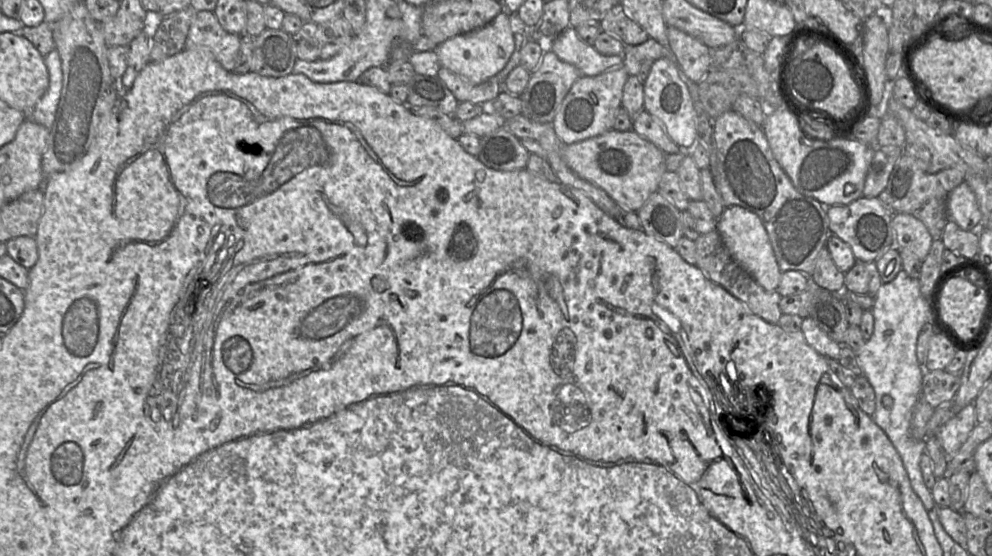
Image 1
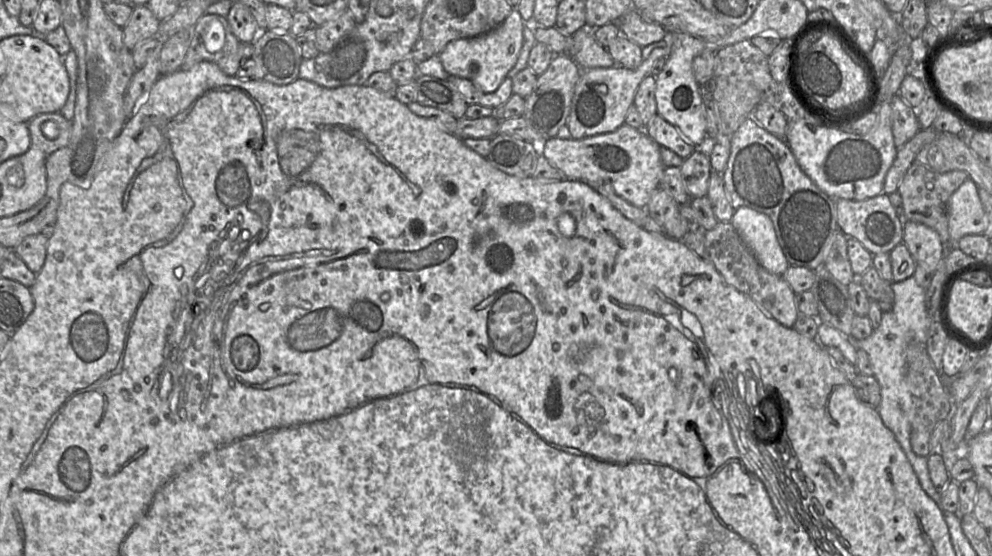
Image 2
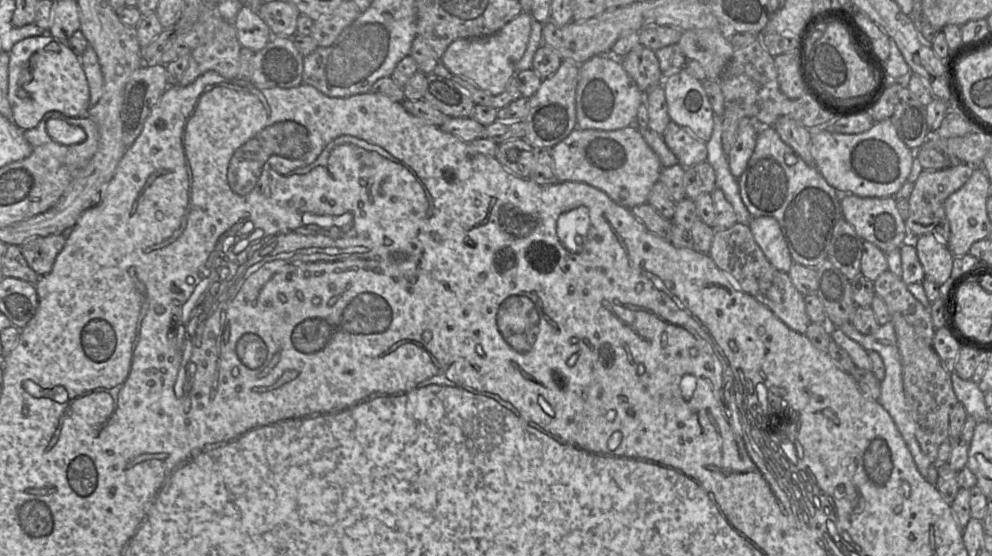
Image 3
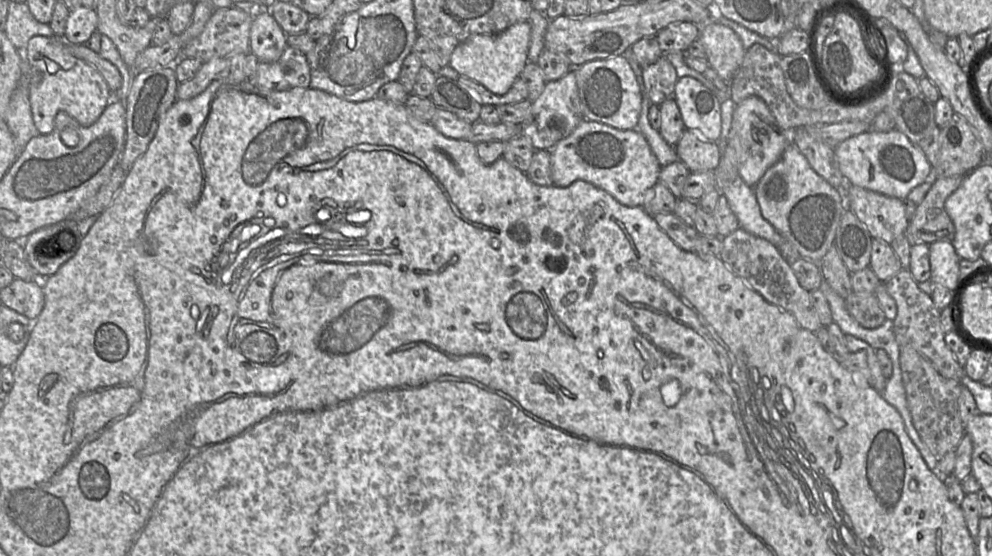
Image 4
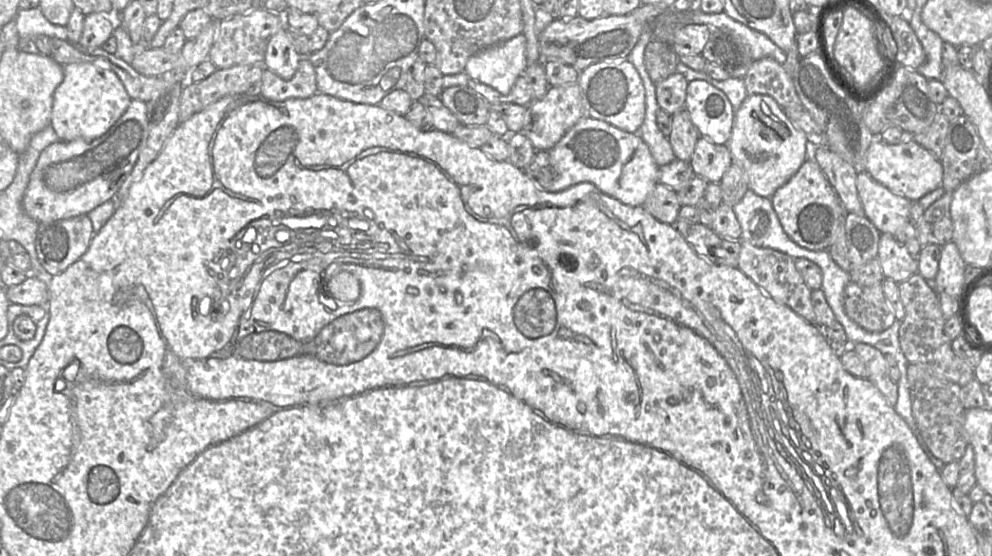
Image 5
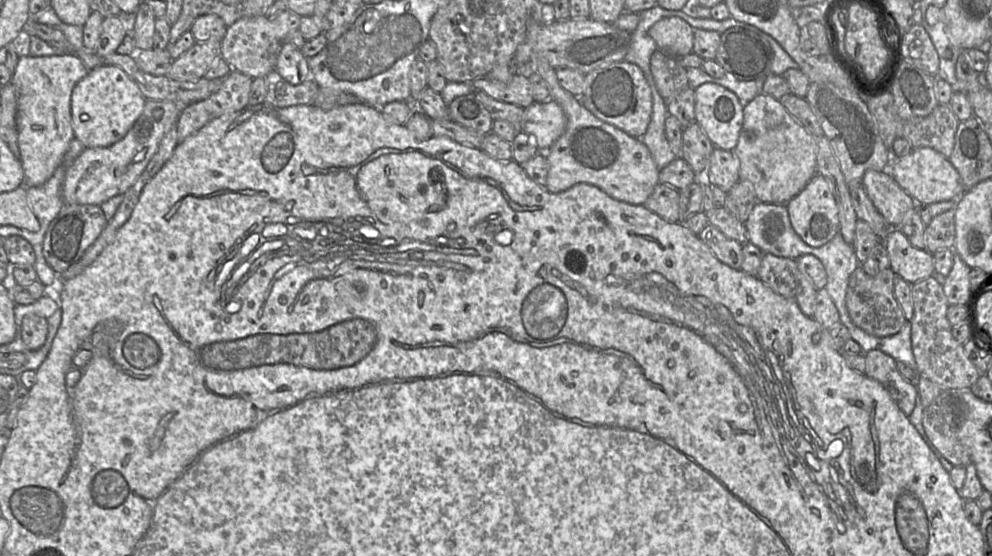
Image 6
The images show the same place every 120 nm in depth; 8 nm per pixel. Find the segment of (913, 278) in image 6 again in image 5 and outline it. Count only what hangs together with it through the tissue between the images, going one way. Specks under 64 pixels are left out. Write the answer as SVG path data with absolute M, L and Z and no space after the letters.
M890 234L880 235L877 258L884 278L896 283L907 280L918 271L917 258L913 258L907 249Z

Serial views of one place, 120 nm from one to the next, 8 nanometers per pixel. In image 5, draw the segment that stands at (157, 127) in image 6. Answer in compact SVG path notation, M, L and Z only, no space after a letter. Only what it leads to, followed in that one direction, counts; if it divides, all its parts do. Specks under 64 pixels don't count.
M132 100L125 113L100 137L73 141L60 140L50 144L40 153L30 175L22 201L24 211L38 223L50 223L87 215L95 207L117 198L119 189L132 172L140 152L146 146L148 137L149 121L146 102Z

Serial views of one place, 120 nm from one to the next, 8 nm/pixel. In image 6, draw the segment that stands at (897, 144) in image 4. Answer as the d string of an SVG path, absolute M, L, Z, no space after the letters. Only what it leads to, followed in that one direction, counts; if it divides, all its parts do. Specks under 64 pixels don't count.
M914 148L901 157L895 156L890 150L890 164L882 171L888 172L915 201L925 205L958 199L965 192L959 173L949 159L932 148Z

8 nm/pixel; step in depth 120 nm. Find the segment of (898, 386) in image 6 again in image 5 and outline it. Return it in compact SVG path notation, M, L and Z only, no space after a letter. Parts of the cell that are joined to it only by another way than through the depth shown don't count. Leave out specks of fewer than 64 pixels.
M865 343L851 344L851 348L864 362L868 379L881 391L889 405L894 408L898 399L898 384L889 375L884 354Z

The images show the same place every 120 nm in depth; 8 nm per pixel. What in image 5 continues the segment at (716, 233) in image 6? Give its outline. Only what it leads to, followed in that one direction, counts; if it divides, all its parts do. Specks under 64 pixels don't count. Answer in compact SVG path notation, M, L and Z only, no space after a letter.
M678 219L674 226L695 252L704 259L711 258L711 249L718 246L723 239L712 228L701 223L691 223Z

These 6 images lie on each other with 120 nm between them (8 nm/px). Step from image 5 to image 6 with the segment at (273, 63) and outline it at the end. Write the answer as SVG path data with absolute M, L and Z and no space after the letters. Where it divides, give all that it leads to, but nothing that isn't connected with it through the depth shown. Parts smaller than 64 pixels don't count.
M286 40L279 53L275 71L291 85L300 85L312 79L308 58Z

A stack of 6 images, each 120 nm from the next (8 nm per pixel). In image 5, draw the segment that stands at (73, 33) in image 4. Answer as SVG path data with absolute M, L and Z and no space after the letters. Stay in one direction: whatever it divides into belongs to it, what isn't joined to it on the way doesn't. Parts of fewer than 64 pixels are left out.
M114 7L109 15L101 13L85 15L83 31L78 44L86 48L101 48L112 37L116 20Z

